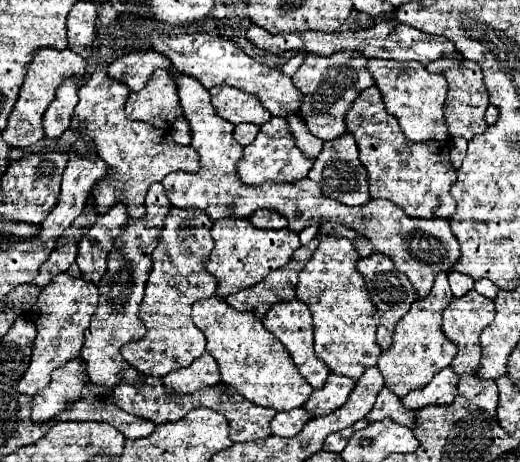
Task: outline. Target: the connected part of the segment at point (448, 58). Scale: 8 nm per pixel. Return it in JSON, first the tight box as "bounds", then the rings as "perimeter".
{"bounds":[426,54,488,140],"perimeter":[[[446,54],[444,58],[430,62],[426,66],[428,72],[436,72],[436,74],[444,74],[448,80],[448,106],[446,106],[446,120],[448,120],[448,130],[452,136],[460,136],[466,140],[472,140],[474,136],[482,134],[486,130],[486,120],[484,120],[484,112],[488,108],[488,92],[482,80],[482,70],[480,66],[476,66],[474,62],[468,62],[466,58],[462,58],[460,54]]]}

